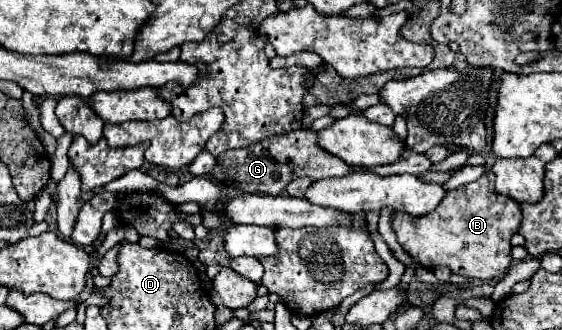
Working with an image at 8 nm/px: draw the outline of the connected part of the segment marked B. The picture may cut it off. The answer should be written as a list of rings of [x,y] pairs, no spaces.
[[[485,171],[477,181],[449,191],[443,203],[435,211],[431,211],[431,215],[421,215],[419,219],[411,219],[411,215],[399,215],[399,211],[395,211],[391,227],[397,235],[399,245],[425,269],[447,265],[453,273],[459,275],[467,275],[473,279],[493,279],[505,275],[507,269],[511,267],[511,237],[515,231],[519,231],[521,217],[523,217],[521,205],[515,203],[513,199],[499,195],[495,191],[493,171]]]

